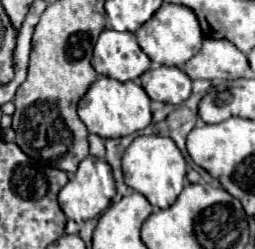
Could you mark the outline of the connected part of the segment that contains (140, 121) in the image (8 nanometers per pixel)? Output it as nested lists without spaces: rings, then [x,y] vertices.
[[[98,76],[98,80],[84,94],[78,106],[78,116],[86,124],[88,132],[98,134],[100,138],[122,138],[132,132],[144,130],[150,124],[150,98],[140,84],[118,82],[108,76]]]

